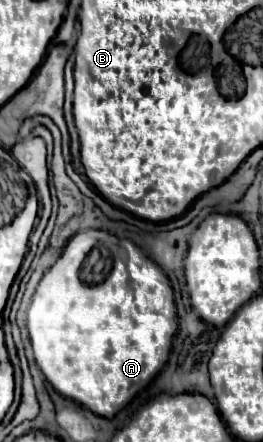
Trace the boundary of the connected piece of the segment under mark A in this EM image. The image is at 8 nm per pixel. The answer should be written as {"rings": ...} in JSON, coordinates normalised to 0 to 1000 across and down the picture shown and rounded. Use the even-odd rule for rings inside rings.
{"rings":[[[327,516],[319,525],[297,525],[266,538],[236,579],[213,588],[213,597],[152,633],[152,643],[129,661],[122,688],[106,697],[106,710],[99,710],[99,738],[114,751],[114,774],[122,774],[137,824],[167,842],[175,860],[205,873],[205,882],[221,882],[251,900],[304,910],[312,919],[342,923],[373,941],[426,946],[426,941],[441,941],[441,932],[456,932],[502,905],[529,882],[551,878],[631,824],[639,801],[646,801],[646,783],[654,783],[654,760],[669,751],[669,688],[662,688],[658,656],[646,652],[631,620],[563,579],[548,579],[540,566],[510,548],[483,538],[449,538],[449,532],[426,525],[426,516],[418,520]]]}

